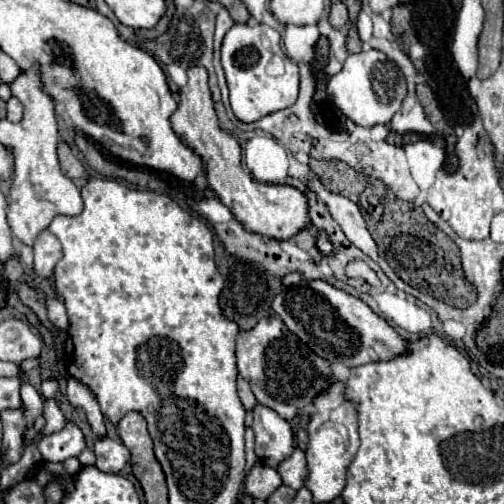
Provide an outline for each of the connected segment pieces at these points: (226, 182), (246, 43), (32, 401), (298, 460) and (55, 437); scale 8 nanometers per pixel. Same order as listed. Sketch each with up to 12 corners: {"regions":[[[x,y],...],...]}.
{"regions":[[[191,67],[173,131],[203,159],[207,189],[251,233],[311,227],[309,199],[259,183],[219,127],[207,69]],[[235,23],[223,37],[231,109],[251,123],[291,107],[299,69],[281,35]],[[19,371],[21,399],[31,427],[43,413],[43,399],[25,371]],[[299,447],[277,469],[283,483],[301,489],[307,479],[305,451]],[[77,425],[39,437],[45,461],[67,461],[85,449]]]}

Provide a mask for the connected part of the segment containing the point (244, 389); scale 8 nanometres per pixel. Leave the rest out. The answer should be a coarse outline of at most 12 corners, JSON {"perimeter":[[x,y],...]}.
{"perimeter":[[241,377],[237,381],[237,391],[243,407],[253,411],[257,405],[253,391]]}

